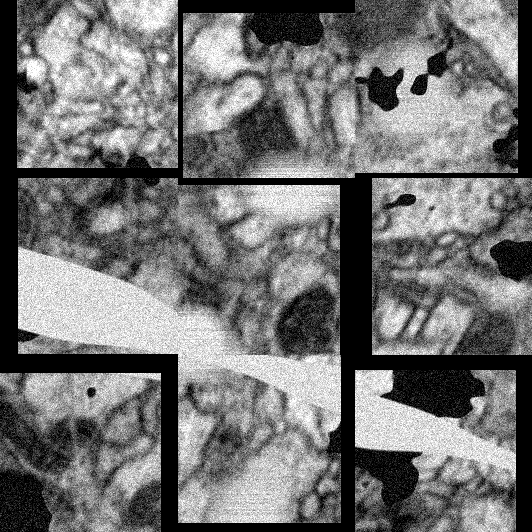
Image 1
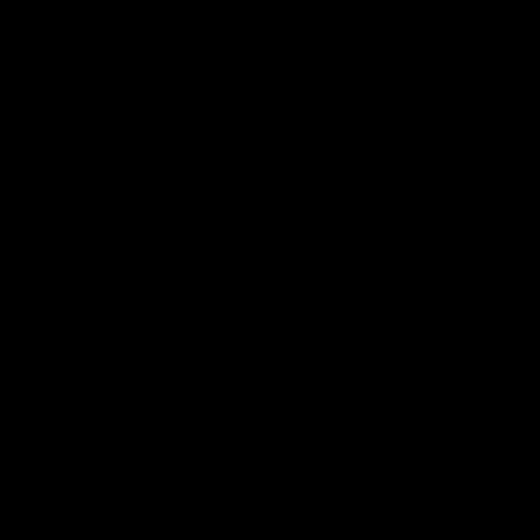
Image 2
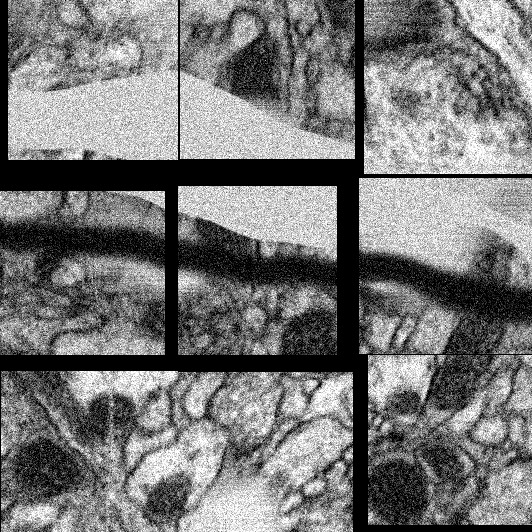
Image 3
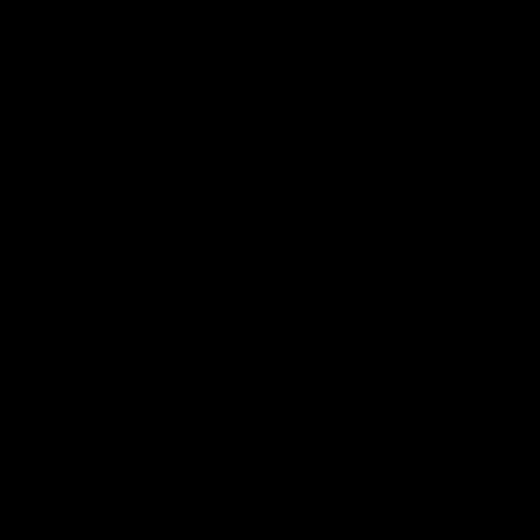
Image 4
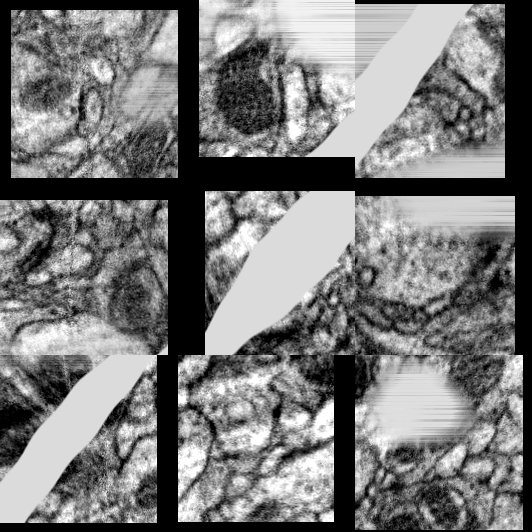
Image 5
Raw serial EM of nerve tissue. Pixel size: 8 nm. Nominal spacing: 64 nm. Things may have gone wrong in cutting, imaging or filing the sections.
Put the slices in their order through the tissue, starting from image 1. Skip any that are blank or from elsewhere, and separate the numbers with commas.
1, 3, 5

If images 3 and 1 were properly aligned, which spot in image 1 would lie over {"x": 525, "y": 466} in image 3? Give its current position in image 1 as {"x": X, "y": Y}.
{"x": 499, "y": 498}

